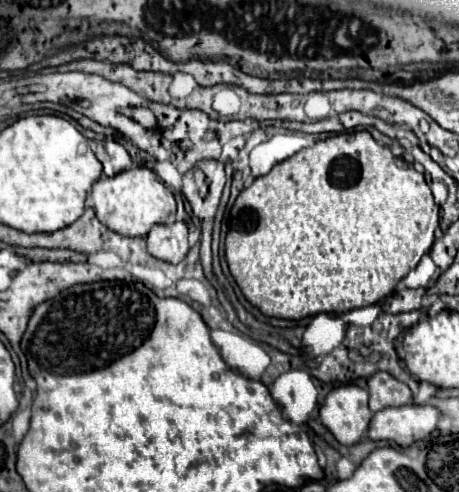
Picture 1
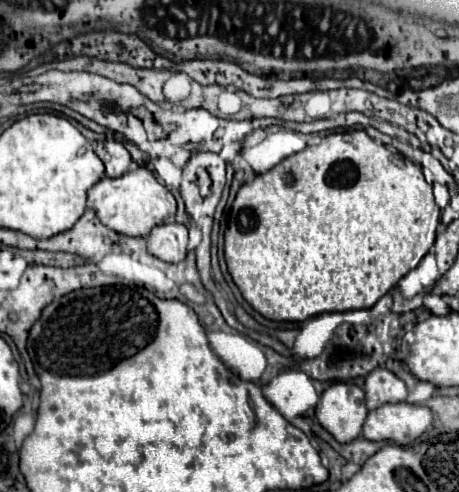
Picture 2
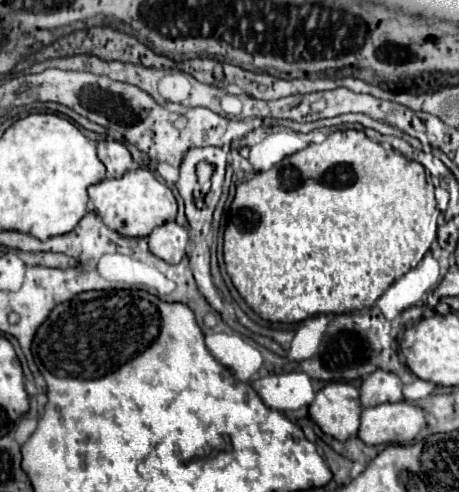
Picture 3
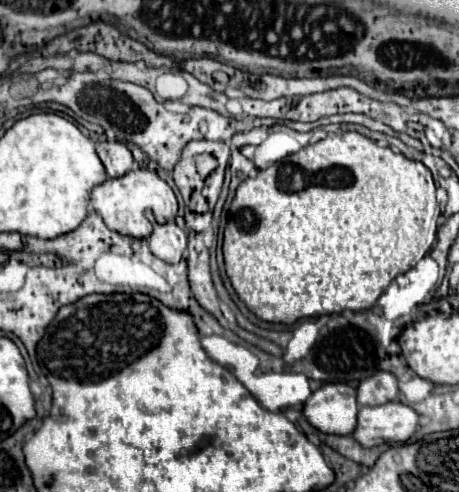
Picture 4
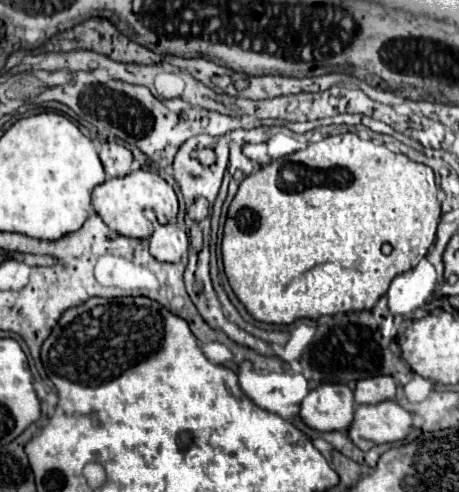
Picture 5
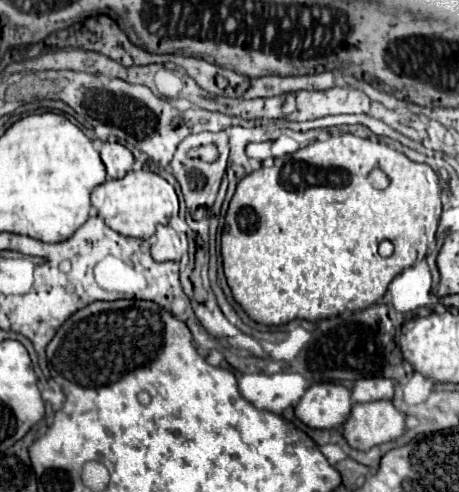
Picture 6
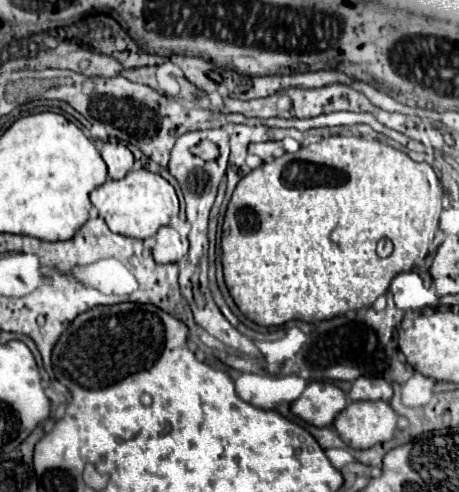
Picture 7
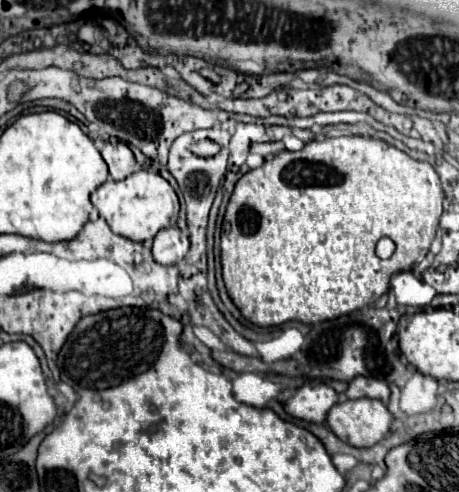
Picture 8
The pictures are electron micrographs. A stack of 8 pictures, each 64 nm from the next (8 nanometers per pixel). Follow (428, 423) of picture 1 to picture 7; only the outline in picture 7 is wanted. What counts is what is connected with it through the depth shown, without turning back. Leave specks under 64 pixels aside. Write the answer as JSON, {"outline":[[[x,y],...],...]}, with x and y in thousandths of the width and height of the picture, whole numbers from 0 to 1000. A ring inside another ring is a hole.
{"outline":[[[837,813],[763,817],[728,850],[728,870],[763,911],[810,911],[863,878],[867,841]]]}

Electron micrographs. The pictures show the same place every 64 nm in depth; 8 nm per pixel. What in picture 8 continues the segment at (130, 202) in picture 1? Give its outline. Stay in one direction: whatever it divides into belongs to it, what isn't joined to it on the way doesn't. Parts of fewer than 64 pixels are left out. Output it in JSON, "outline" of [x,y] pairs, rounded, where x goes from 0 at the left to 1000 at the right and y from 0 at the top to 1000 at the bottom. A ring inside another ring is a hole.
{"outline":[[[322,346],[292,350],[261,370],[235,362],[222,378],[205,386],[200,415],[214,423],[218,439],[235,451],[248,476],[283,484],[292,492],[331,488],[344,476],[344,467],[379,459],[392,427],[379,382],[349,354]]]}

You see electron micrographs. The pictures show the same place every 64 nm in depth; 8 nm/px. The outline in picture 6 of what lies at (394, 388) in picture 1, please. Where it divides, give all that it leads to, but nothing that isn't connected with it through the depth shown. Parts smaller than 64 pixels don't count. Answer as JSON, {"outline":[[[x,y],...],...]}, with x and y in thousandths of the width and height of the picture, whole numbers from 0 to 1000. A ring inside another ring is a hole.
{"outline":[[[789,768],[789,772],[776,772],[763,805],[771,817],[854,813],[858,780],[845,768]]]}

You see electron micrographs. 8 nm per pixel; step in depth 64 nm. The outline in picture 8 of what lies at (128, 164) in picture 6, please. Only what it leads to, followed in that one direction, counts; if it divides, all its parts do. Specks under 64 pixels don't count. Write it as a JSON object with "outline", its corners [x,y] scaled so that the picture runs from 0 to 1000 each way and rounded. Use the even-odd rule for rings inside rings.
{"outline":[[[235,289],[222,301],[222,321],[231,325],[231,333],[240,341],[240,358],[248,366],[270,366],[275,358],[283,358],[292,350],[296,325],[292,325],[288,305],[270,289],[257,289],[257,293]]]}

